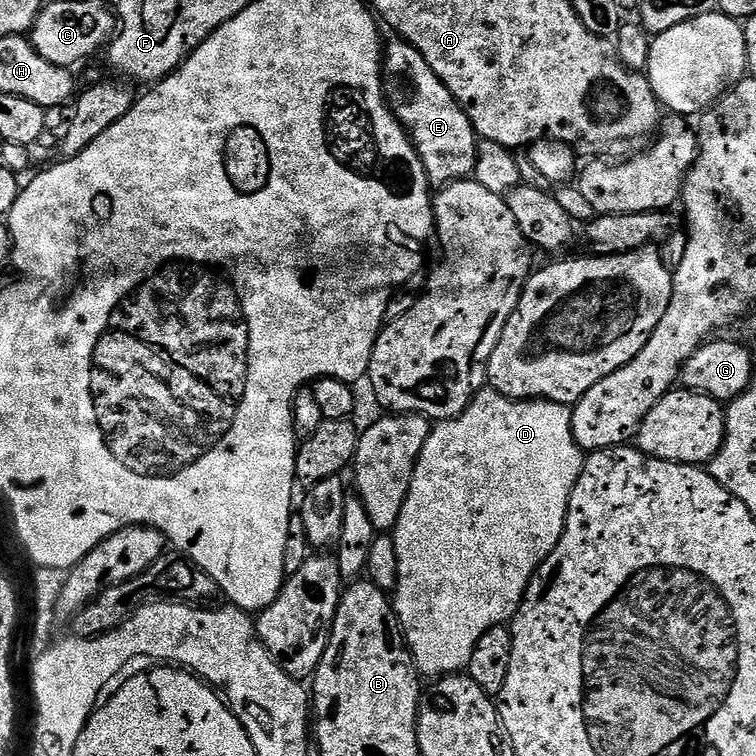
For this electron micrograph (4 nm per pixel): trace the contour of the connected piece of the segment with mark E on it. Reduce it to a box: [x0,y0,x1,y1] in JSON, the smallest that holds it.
[382,38,478,186]

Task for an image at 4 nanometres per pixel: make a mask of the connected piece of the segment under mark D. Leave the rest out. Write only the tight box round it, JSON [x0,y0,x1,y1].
[394,386,585,678]

